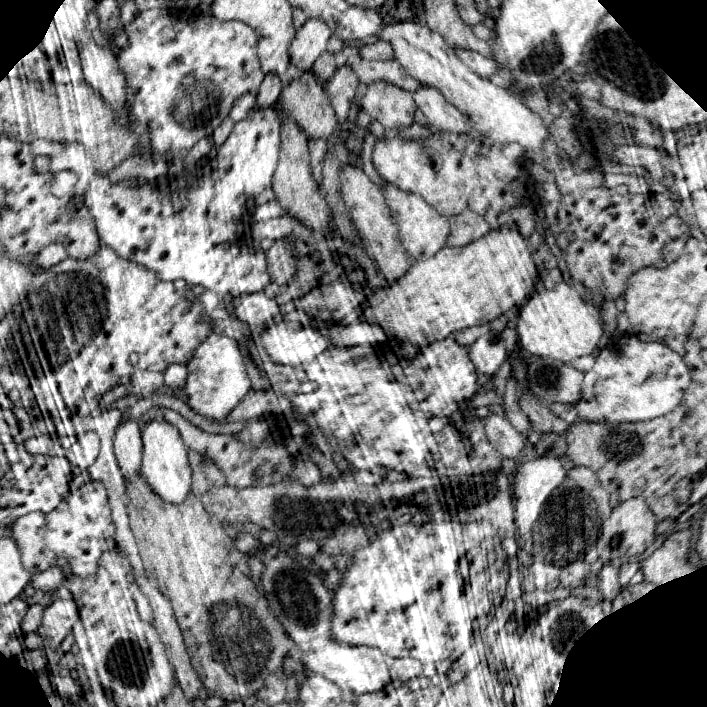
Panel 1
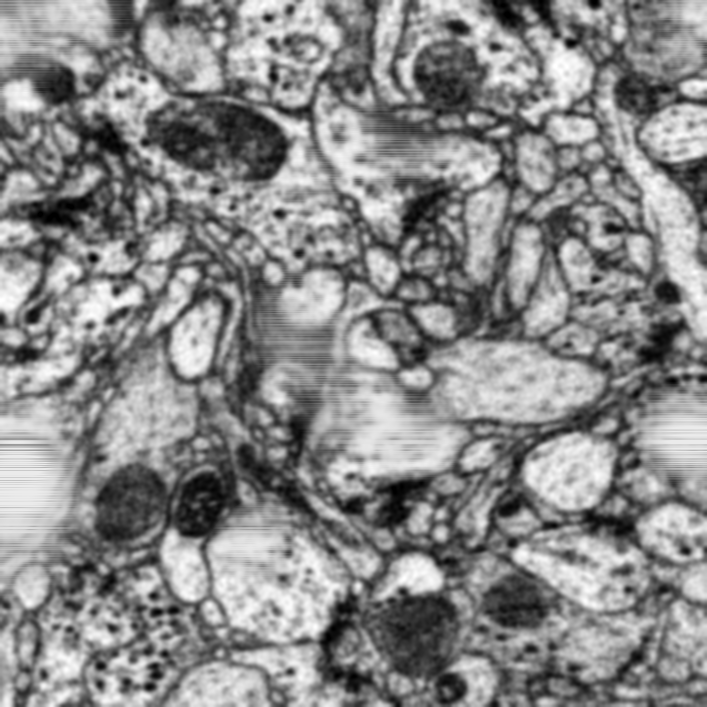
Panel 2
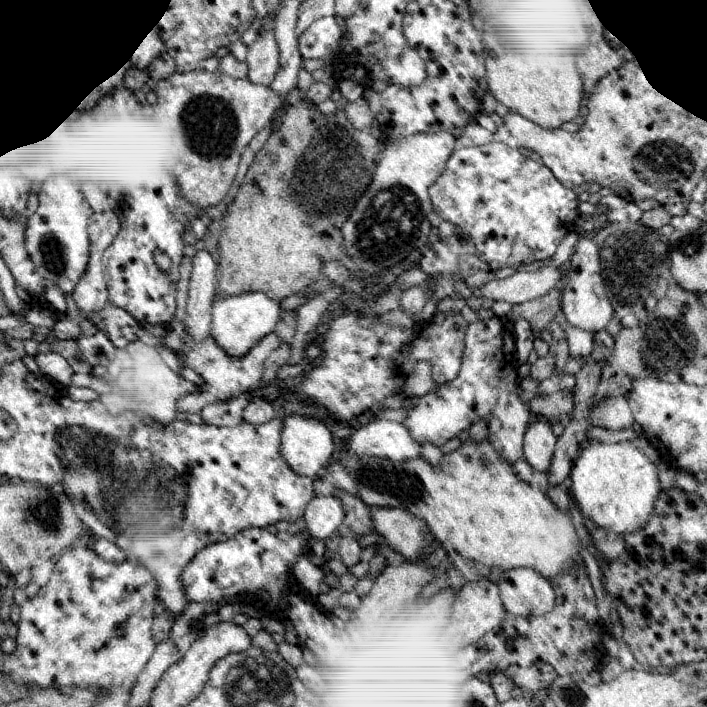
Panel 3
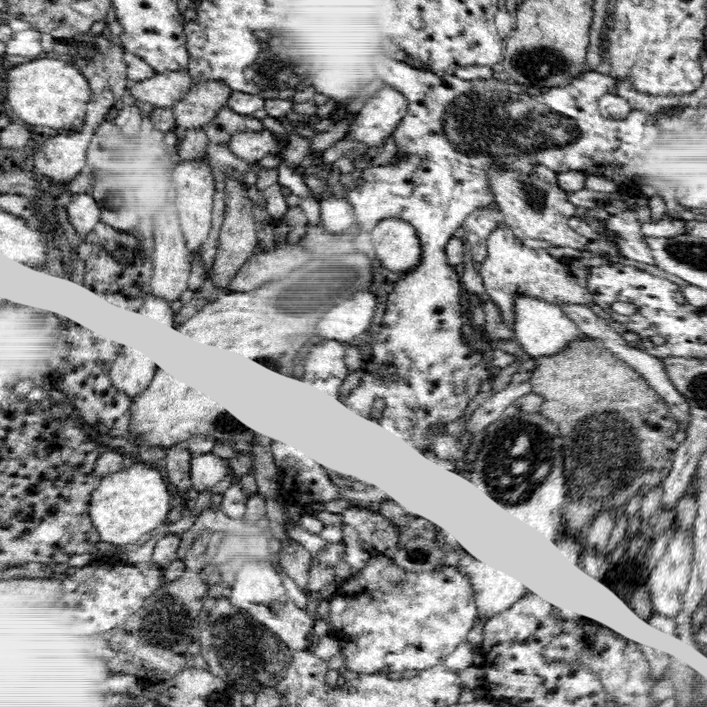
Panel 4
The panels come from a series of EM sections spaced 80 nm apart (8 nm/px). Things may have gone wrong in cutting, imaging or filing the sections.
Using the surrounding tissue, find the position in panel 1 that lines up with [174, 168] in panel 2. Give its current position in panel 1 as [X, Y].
[46, 388]

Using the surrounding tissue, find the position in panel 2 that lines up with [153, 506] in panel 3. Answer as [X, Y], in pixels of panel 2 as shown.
[256, 145]

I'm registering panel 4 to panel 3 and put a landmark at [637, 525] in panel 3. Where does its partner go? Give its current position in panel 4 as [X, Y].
[89, 498]

